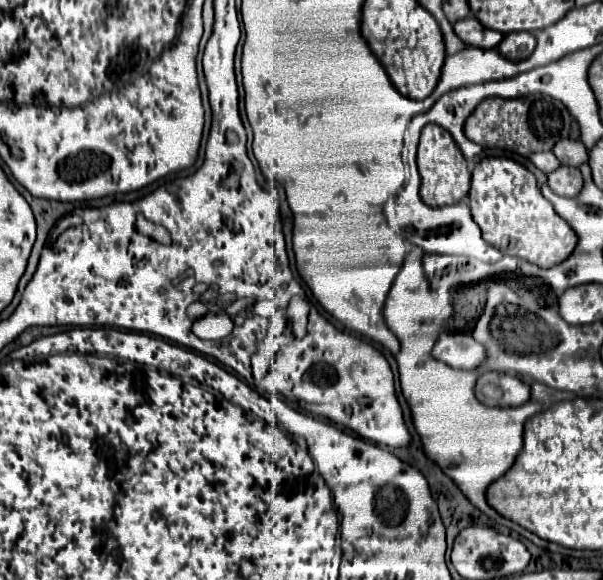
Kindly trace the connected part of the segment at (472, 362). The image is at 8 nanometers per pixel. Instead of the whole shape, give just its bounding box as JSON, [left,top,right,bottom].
[433,335,485,371]

